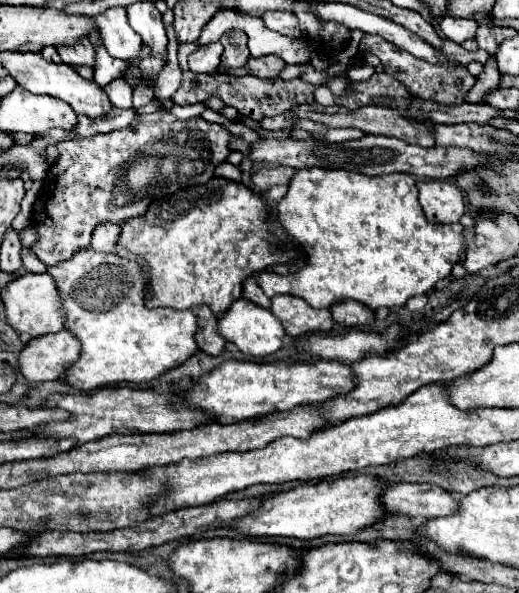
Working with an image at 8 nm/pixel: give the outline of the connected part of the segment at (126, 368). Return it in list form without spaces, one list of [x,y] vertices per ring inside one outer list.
[[[79,250],[73,258],[59,262],[47,270],[55,280],[55,286],[61,296],[65,310],[65,330],[81,342],[79,360],[65,370],[63,380],[81,390],[91,392],[99,386],[117,384],[117,382],[149,382],[159,374],[183,364],[189,356],[197,352],[193,334],[197,332],[197,314],[195,310],[173,310],[173,308],[145,308],[145,282],[141,278],[141,268],[117,254],[101,254],[89,250]]]

